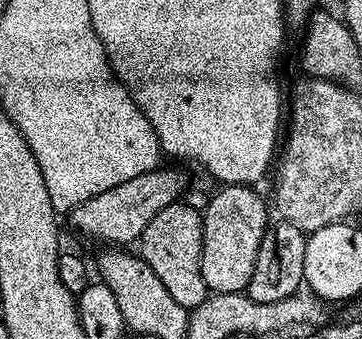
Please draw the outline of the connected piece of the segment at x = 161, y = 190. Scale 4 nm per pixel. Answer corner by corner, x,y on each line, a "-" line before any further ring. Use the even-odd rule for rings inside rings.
160,165
149,173
141,173
141,177
133,177
133,181
125,181
113,189
105,189
105,193
97,193
97,197
89,197
89,201
69,212
69,219
81,234
100,239
103,245
131,245
143,236
145,225
149,225
161,209
176,202
188,187
185,172

